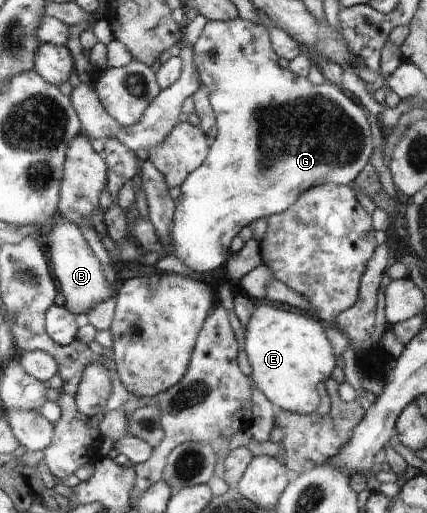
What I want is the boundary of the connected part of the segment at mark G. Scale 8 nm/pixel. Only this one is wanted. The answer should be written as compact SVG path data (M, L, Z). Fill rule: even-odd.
M241 17L227 22L208 20L201 31L199 40L192 47L193 62L195 68L197 68L200 82L205 84L205 88L208 90L218 132L215 139L212 140L210 155L206 156L201 167L187 176L186 182L181 186L180 197L174 201L175 212L173 224L169 228L169 236L171 236L171 244L173 244L173 250L170 254L180 260L190 273L201 275L203 272L211 272L211 270L226 264L227 259L233 254L230 250L233 238L238 235L242 228L250 226L254 220L259 220L259 218L269 219L270 216L281 214L287 208L293 207L299 195L305 194L310 188L323 186L323 184L352 186L354 180L365 170L366 164L371 158L373 140L371 140L371 128L369 128L365 110L359 104L355 104L351 98L347 98L341 87L337 88L335 84L327 80L320 85L313 84L308 77L297 76L291 70L283 70L277 64L278 53L274 51L271 40L269 40L269 30L267 30L266 23L253 24L253 22L243 20Z

